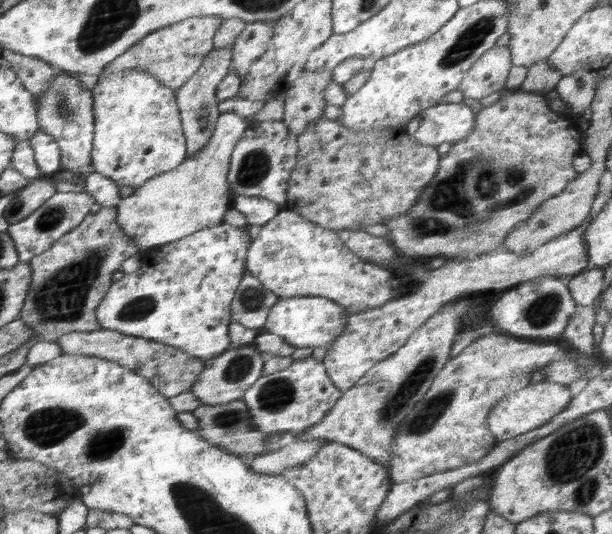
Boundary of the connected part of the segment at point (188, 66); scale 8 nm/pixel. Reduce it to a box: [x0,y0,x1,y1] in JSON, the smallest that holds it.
[99,16,223,93]

